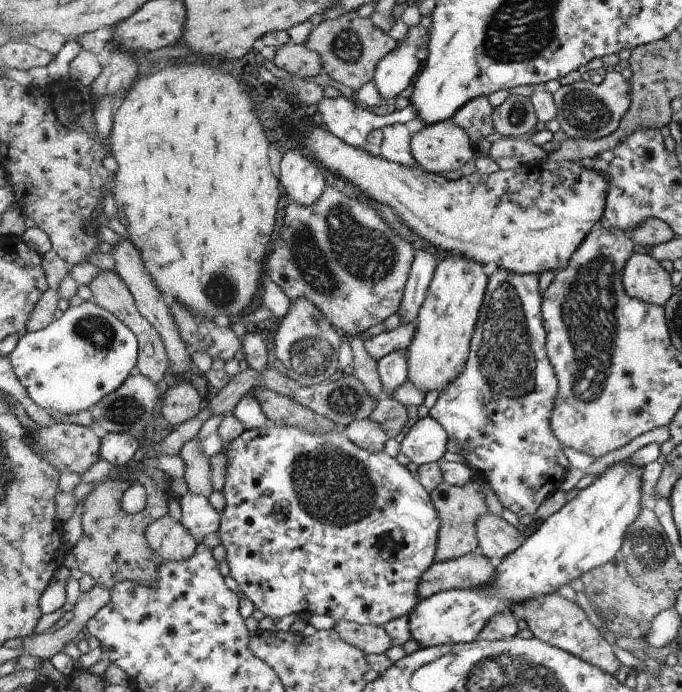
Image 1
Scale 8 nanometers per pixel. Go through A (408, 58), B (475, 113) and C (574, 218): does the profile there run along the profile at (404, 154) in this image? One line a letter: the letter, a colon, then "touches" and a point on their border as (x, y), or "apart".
A: apart
B: apart
C: touches (396, 163)

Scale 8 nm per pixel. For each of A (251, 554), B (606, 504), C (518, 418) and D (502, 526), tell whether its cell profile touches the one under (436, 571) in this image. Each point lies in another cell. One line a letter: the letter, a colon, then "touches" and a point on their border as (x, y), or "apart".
A: touches (420, 581)
B: touches (464, 588)
C: apart
D: touches (485, 556)

